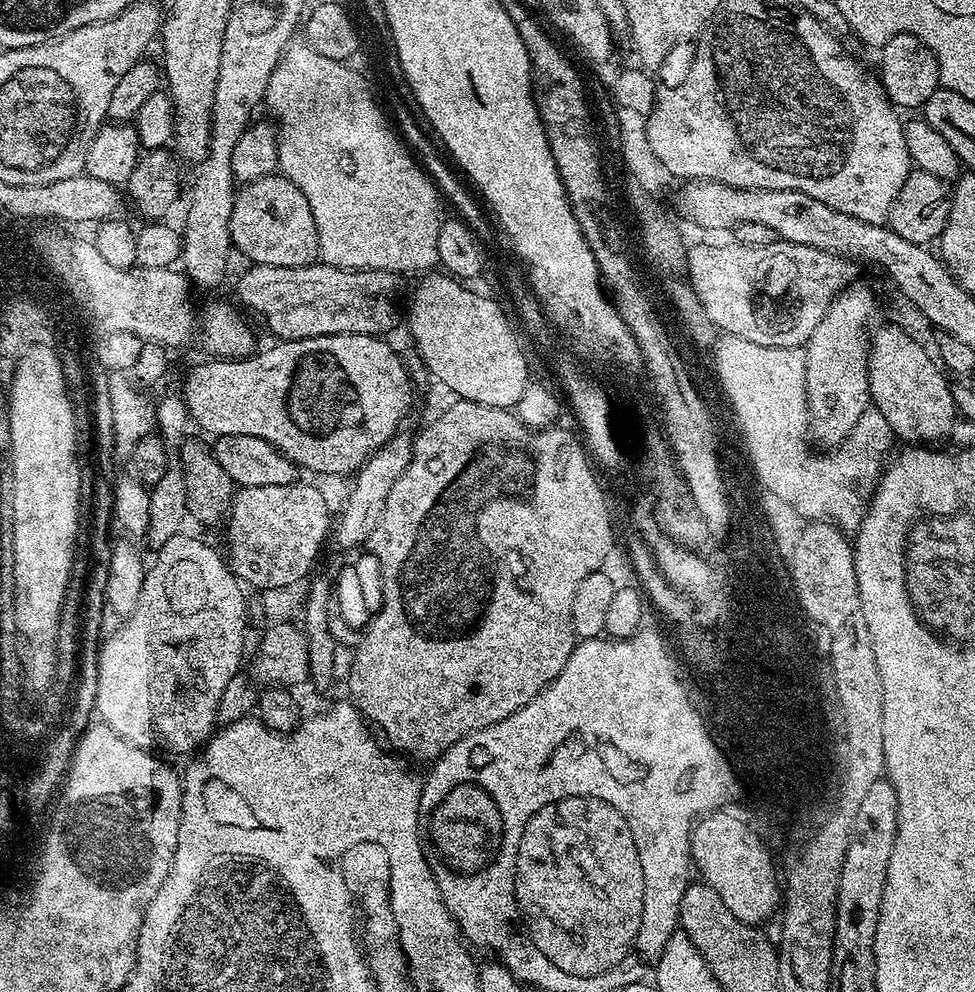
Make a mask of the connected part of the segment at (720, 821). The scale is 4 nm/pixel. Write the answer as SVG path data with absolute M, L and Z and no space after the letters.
M717 810L714 812L709 812L706 816L701 816L699 820L696 821L692 830L692 863L694 865L695 871L700 871L699 879L712 887L718 894L718 898L722 898L722 902L726 902L726 906L737 916L740 921L744 924L750 924L753 926L763 925L763 920L768 920L772 915L777 915L778 909L782 904L782 888L776 885L776 880L778 880L777 865L774 863L773 853L769 849L769 845L765 843L761 835L758 833L755 827L747 819L739 820L734 813L728 812L732 810Z

